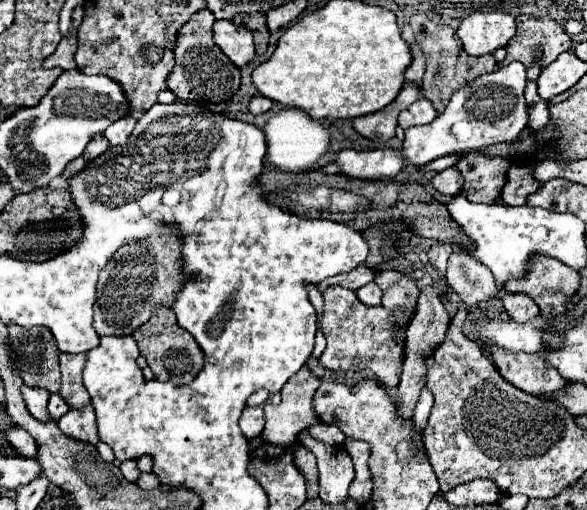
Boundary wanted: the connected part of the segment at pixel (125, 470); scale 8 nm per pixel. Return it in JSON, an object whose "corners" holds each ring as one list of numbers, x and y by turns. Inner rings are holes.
{"corners":[[130,459,130,461,122,461,120,471,122,471,122,475,124,475,128,481,132,481,132,483,140,477,140,469,138,469,138,463,136,463,134,459]]}

